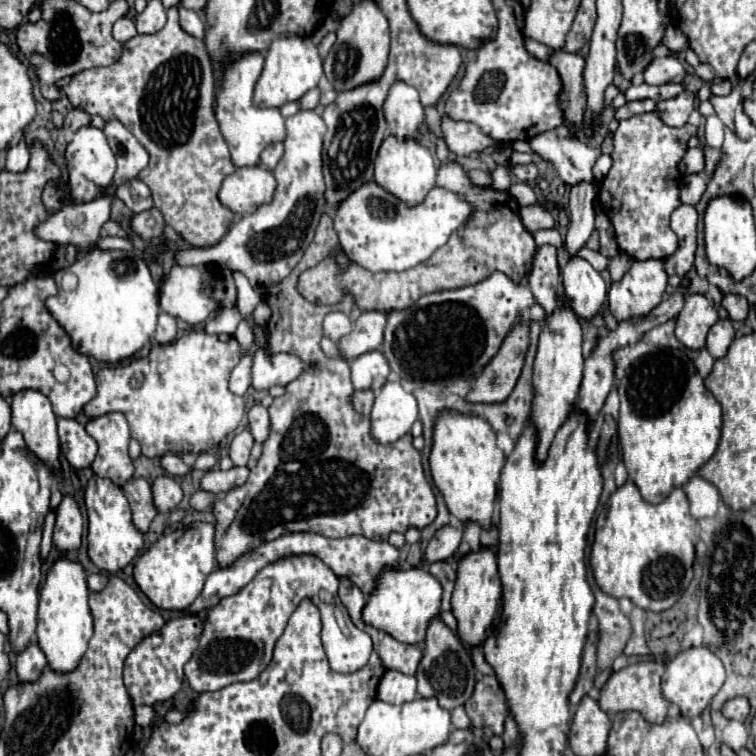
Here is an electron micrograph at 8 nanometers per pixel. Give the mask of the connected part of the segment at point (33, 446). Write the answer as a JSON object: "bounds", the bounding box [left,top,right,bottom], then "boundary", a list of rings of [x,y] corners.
{"bounds":[12,390,58,468],"boundary":[[[20,390],[12,396],[12,426],[24,436],[30,452],[40,456],[50,468],[58,468],[56,414],[50,400],[38,390]]]}

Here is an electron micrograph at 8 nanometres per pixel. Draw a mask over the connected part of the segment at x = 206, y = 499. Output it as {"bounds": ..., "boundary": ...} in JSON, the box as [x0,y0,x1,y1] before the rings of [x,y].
{"bounds":[190,490,214,510],"boundary":[[[204,490],[194,492],[192,498],[190,498],[190,508],[192,510],[206,510],[212,500],[214,500],[214,494],[210,494],[210,492],[204,492]]]}

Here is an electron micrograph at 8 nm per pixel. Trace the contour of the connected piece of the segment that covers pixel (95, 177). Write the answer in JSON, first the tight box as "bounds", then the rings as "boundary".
{"bounds":[64,126,116,204],"boundary":[[[94,126],[80,128],[74,134],[74,140],[66,148],[66,162],[68,162],[70,182],[64,184],[64,188],[68,188],[68,196],[72,196],[72,200],[70,200],[72,204],[90,202],[96,196],[100,196],[104,192],[104,188],[112,182],[112,176],[116,172],[116,160],[108,146],[108,140],[106,140],[104,132]]]}

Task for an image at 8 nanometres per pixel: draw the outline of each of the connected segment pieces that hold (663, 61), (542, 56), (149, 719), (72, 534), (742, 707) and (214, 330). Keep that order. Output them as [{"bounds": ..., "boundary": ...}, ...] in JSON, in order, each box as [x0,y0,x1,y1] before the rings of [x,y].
[{"bounds":[644,56,684,84],"boundary":[[[664,56],[654,58],[648,68],[644,70],[644,82],[646,84],[668,84],[668,82],[682,82],[684,68],[678,62],[676,56]]]},{"bounds":[526,40,552,60],"boundary":[[[526,40],[526,48],[528,48],[528,52],[530,52],[532,56],[536,56],[538,60],[546,60],[546,58],[548,58],[548,54],[552,52],[550,48],[548,48],[548,50],[544,50],[546,46],[544,46],[544,44],[540,44],[540,42],[536,42],[536,40]]]},{"bounds":[136,706,158,728],"boundary":[[[136,706],[136,724],[142,728],[152,728],[158,718],[158,710],[154,706]]]},{"bounds":[54,496,82,552],"boundary":[[[64,496],[56,508],[56,526],[54,526],[54,544],[60,552],[78,550],[82,540],[82,514],[78,502],[72,496]]]},{"bounds":[722,698,750,722],"boundary":[[[732,698],[722,708],[722,714],[728,720],[738,720],[738,722],[744,722],[746,716],[748,716],[748,712],[750,712],[750,706],[748,706],[746,698]]]},{"bounds":[206,310,240,334],"boundary":[[[222,310],[224,316],[216,316],[206,324],[208,334],[234,334],[238,322],[240,322],[240,312],[234,310]]]}]

